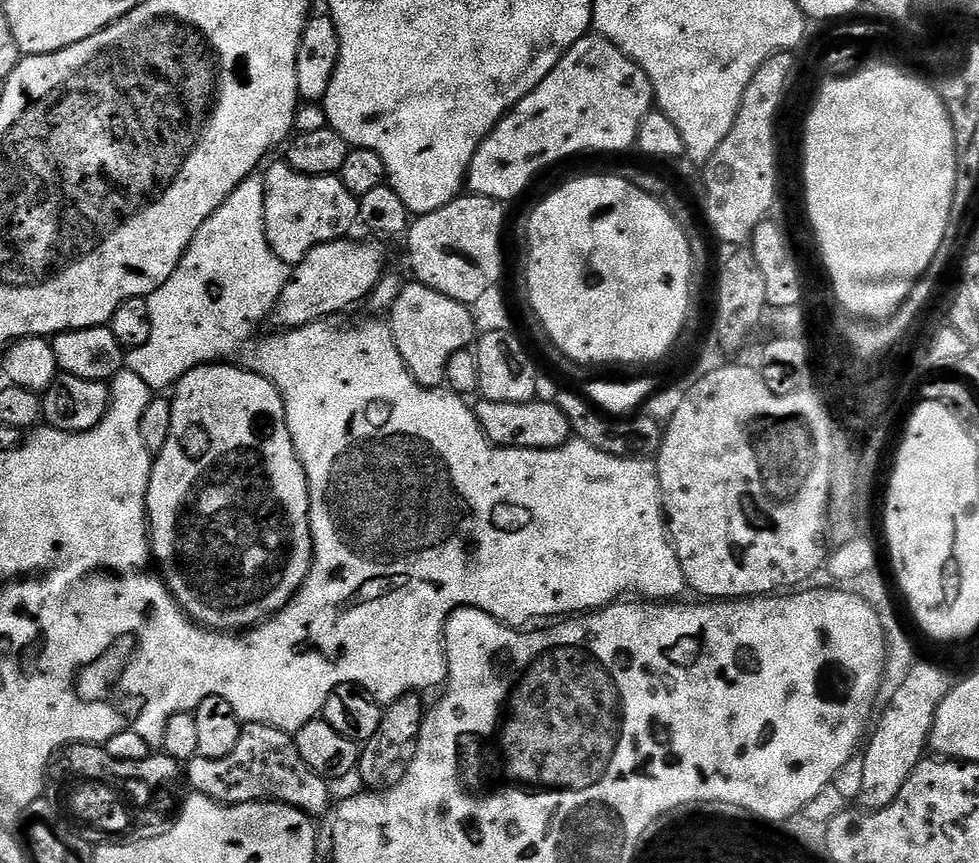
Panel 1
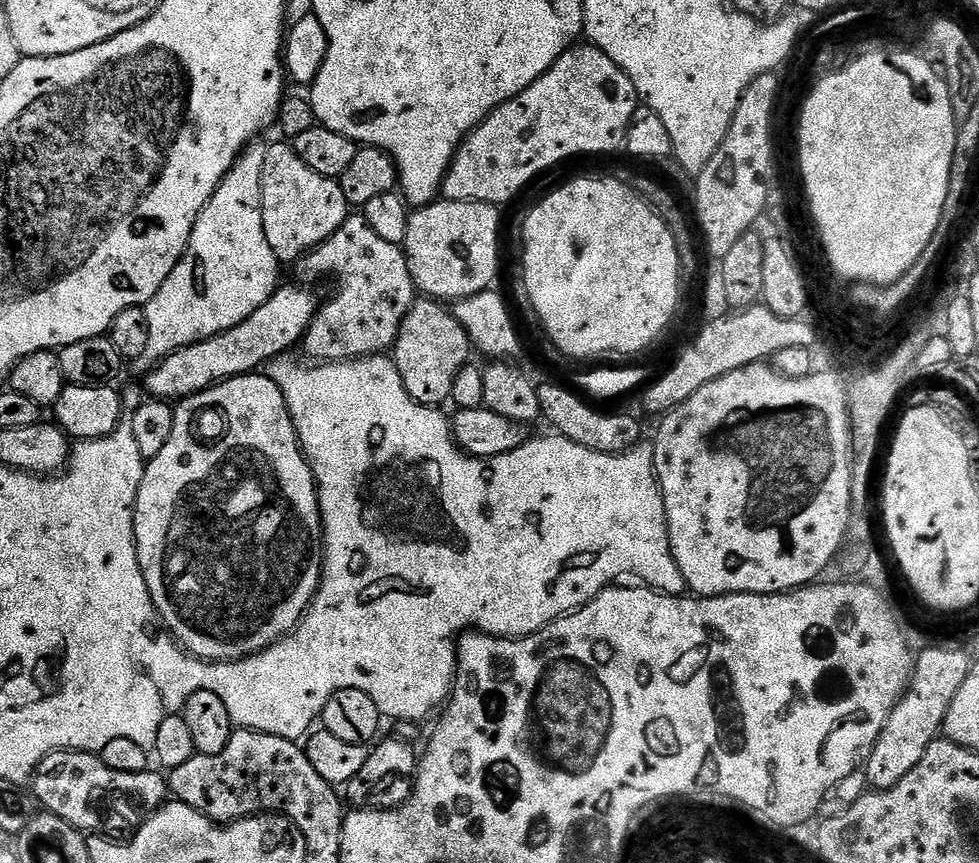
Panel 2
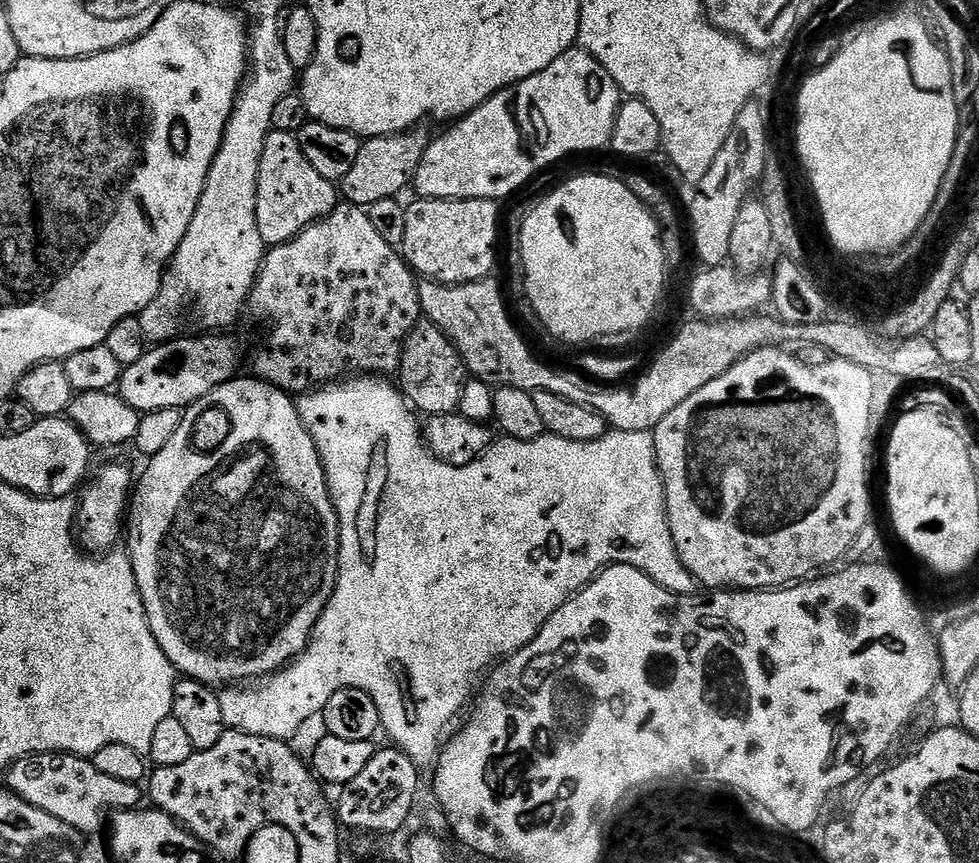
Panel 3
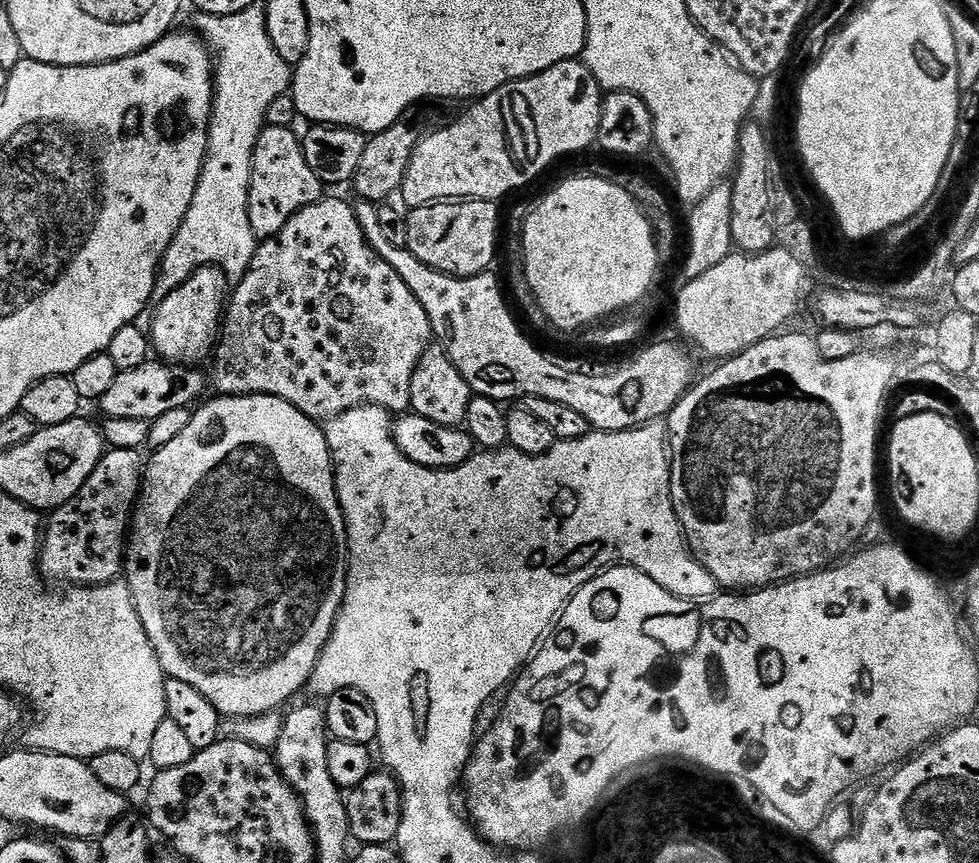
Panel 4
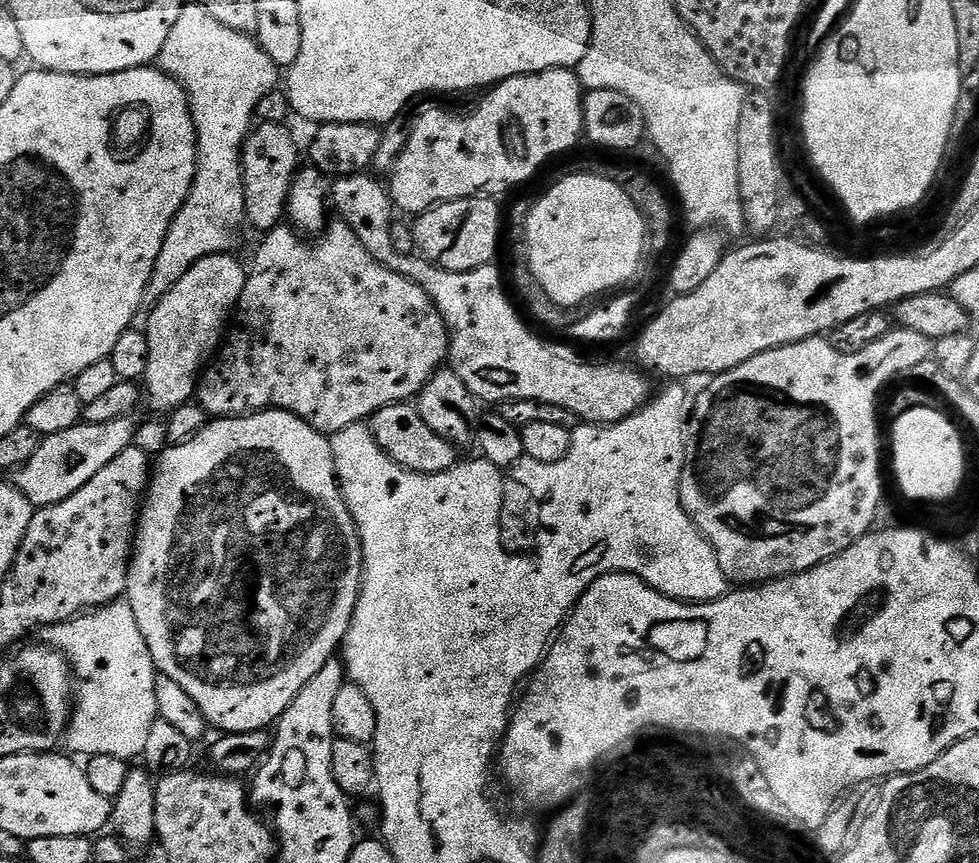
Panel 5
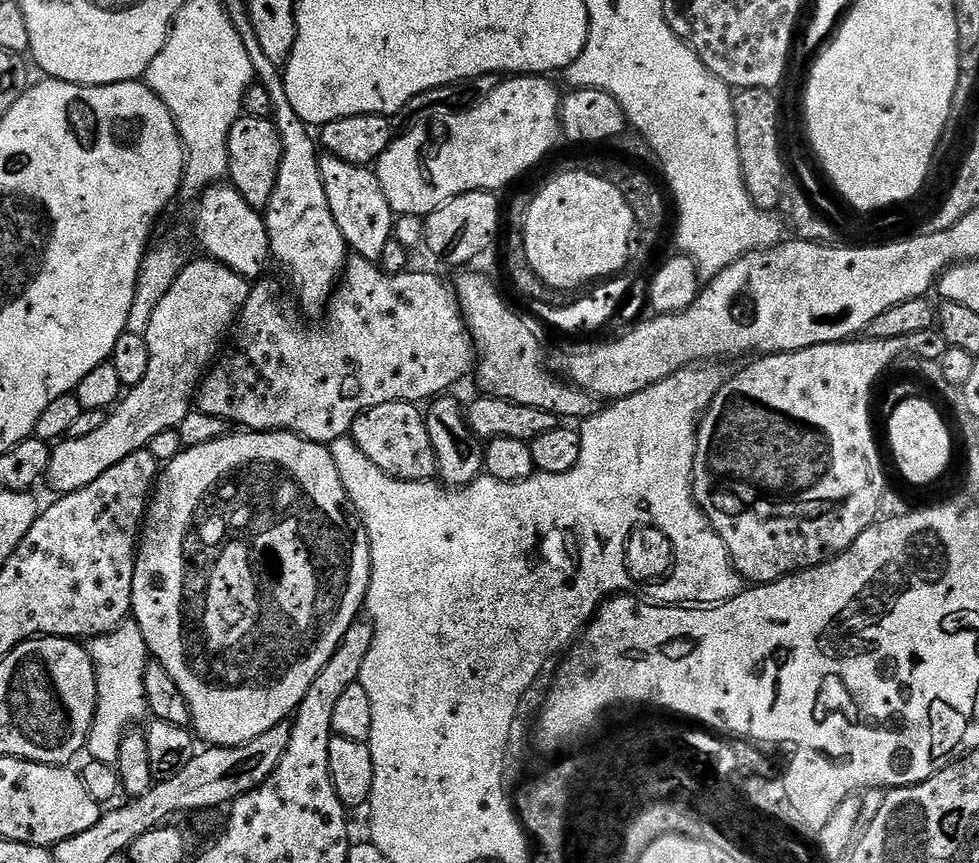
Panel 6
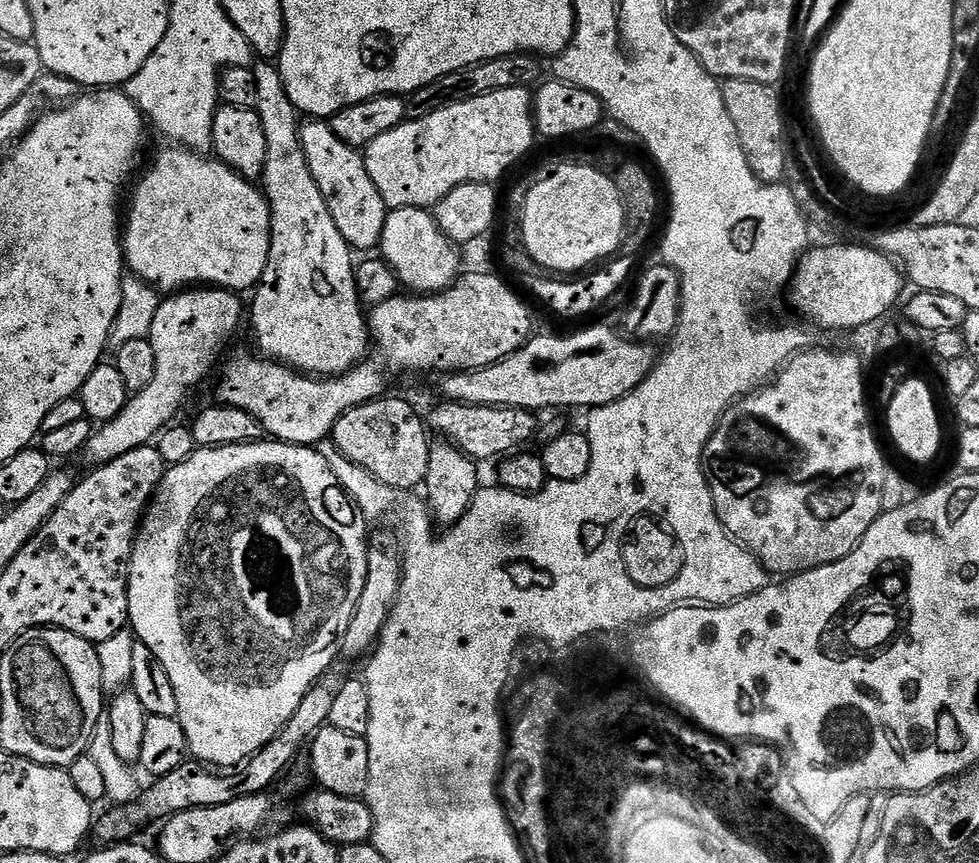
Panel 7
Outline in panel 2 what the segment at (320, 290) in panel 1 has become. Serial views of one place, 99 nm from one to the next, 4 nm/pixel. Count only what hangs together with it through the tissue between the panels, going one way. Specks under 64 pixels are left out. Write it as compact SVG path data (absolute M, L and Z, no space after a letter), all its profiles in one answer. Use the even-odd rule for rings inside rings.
M286 284L277 287L276 293L262 302L262 306L258 306L258 310L254 310L254 314L250 314L250 318L246 318L238 326L208 340L180 348L157 363L143 377L146 392L148 387L147 395L158 400L179 402L219 381L255 373L277 356L292 350L288 348L295 344L297 347L307 334L312 319L316 317L318 299L310 289L303 288L300 284Z

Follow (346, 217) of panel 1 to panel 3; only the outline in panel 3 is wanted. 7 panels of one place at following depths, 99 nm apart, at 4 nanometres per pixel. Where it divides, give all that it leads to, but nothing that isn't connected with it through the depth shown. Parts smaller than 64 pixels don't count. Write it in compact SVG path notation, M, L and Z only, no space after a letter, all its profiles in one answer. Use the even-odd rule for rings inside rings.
M269 132L266 146L262 146L256 191L258 234L262 234L264 245L290 242L311 224L326 219L336 209L337 203L337 185L322 178L322 174L306 162L306 154L302 154L302 146L298 146L295 135L291 132Z

